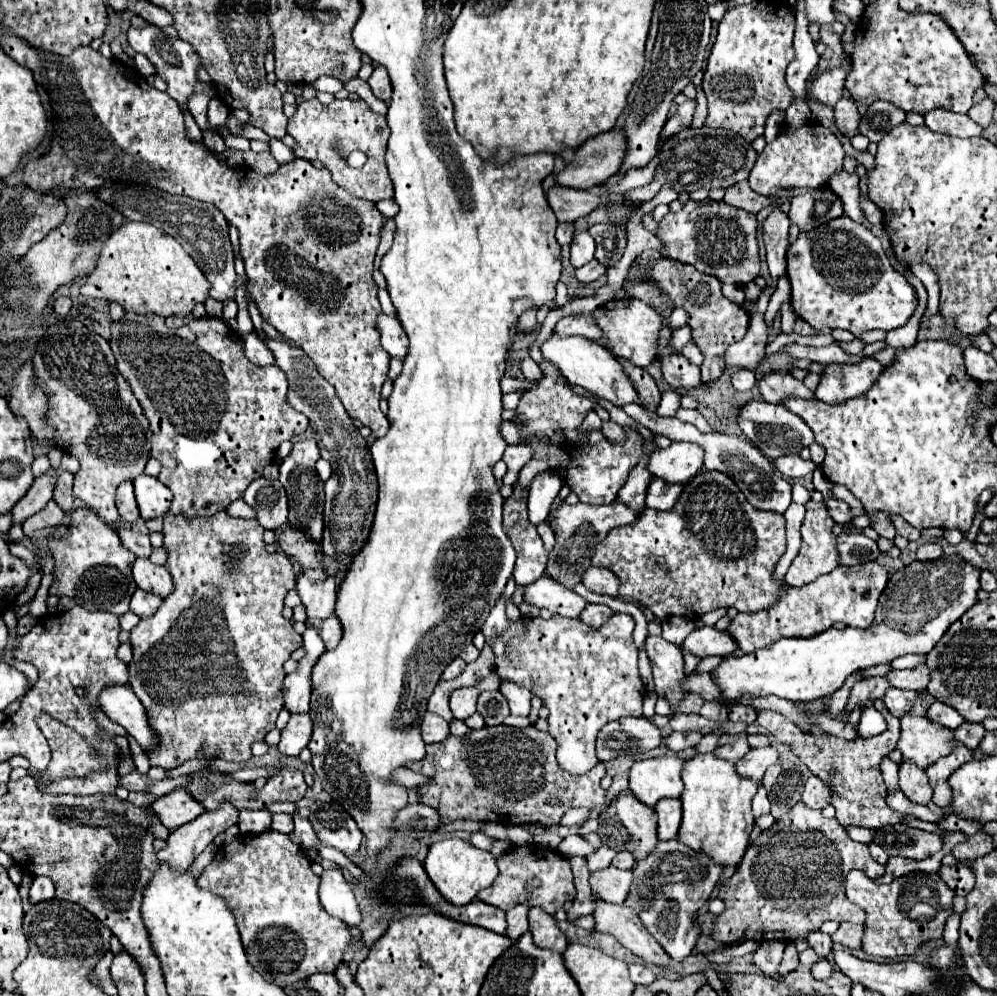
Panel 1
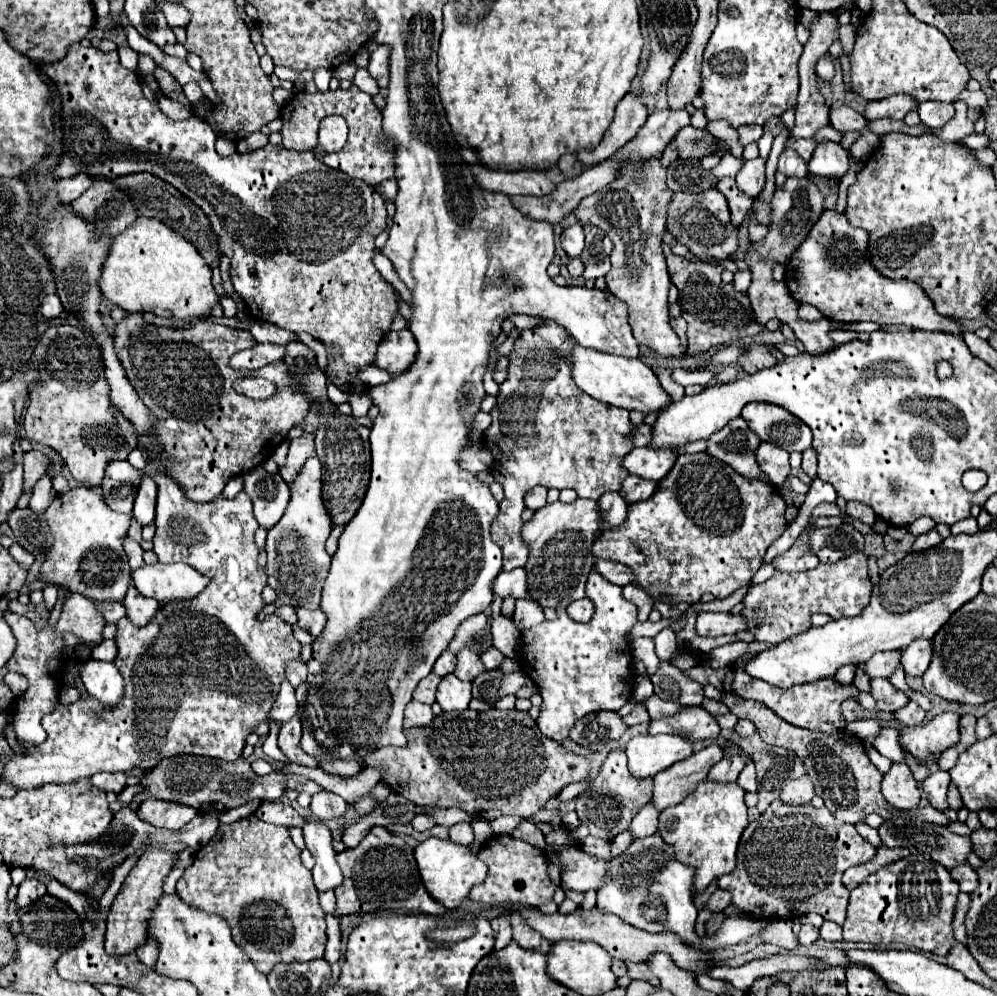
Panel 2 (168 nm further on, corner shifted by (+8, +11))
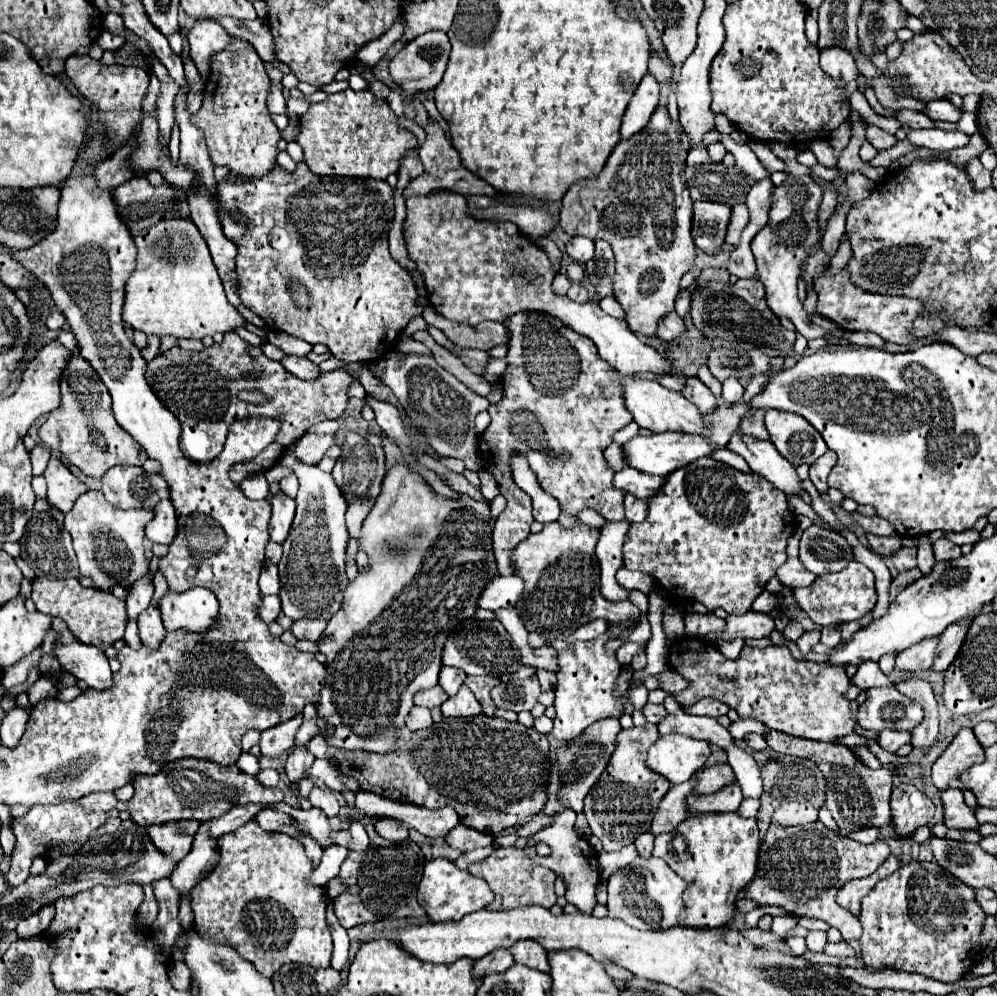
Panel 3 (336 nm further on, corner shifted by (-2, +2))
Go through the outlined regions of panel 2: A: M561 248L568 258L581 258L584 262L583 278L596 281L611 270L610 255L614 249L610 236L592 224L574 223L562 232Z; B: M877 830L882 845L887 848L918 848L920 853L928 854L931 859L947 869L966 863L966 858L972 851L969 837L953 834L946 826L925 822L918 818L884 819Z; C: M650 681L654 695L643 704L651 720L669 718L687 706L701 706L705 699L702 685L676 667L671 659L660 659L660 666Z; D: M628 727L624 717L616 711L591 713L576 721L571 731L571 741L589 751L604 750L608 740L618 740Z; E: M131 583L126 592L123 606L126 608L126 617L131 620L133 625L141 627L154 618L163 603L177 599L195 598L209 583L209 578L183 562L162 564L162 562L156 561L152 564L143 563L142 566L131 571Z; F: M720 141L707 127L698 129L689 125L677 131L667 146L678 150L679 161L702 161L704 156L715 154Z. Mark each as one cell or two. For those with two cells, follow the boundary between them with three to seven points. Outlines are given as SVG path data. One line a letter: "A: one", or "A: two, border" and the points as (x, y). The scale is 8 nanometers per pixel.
A: two, border (583, 225), (584, 246), (579, 256)
B: one
C: two, border (654, 695), (658, 695), (665, 700), (677, 701), (685, 706)
D: one
E: two, border (132, 583), (141, 593), (155, 598), (161, 604)
F: one

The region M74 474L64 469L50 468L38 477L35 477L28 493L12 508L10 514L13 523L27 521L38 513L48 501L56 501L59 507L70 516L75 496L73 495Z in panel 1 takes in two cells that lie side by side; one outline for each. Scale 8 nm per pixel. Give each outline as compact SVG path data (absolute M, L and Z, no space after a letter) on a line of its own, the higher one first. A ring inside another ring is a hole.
M50 468L44 474L35 477L28 493L25 493L21 501L17 502L12 508L10 516L13 518L14 524L17 522L23 524L23 521L27 521L28 517L32 517L32 515L44 509L48 501L53 500L57 474L62 472L64 472L64 469Z
M66 471L57 474L56 485L54 486L53 501L70 516L75 496L73 495L74 474Z

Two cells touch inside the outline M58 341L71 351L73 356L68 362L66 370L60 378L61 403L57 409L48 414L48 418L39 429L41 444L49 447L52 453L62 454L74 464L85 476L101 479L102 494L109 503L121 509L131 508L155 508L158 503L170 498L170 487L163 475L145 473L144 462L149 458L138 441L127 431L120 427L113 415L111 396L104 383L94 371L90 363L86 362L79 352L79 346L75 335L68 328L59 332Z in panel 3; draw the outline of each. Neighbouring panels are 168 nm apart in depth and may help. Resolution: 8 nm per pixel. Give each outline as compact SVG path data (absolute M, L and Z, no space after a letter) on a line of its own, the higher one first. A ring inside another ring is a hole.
M68 328L59 332L58 341L71 351L73 356L68 362L66 370L60 378L61 403L57 409L53 409L48 414L48 418L39 429L39 439L41 444L49 447L52 453L62 454L74 464L85 476L101 479L106 471L114 466L144 466L144 462L149 458L138 441L127 431L120 427L113 415L111 396L104 383L94 371L90 363L86 362L79 352L79 346L75 340L75 335Z
M114 466L101 478L102 494L121 509L155 508L170 498L163 475L145 473L143 466Z

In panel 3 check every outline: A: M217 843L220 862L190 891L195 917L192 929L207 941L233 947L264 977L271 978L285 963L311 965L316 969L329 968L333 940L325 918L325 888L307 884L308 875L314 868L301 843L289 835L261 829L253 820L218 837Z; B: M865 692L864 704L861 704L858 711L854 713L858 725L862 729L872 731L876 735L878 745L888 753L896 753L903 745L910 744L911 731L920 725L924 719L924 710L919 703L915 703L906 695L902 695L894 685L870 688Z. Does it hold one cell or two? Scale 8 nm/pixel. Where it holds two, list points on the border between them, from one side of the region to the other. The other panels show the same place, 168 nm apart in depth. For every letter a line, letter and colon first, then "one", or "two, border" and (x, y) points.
A: one
B: two, border (910, 732), (907, 730), (883, 729), (876, 735)

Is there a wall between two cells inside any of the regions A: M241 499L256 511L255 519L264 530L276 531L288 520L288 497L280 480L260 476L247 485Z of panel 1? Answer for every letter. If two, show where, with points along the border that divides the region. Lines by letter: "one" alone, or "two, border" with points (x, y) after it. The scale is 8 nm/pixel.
A: one

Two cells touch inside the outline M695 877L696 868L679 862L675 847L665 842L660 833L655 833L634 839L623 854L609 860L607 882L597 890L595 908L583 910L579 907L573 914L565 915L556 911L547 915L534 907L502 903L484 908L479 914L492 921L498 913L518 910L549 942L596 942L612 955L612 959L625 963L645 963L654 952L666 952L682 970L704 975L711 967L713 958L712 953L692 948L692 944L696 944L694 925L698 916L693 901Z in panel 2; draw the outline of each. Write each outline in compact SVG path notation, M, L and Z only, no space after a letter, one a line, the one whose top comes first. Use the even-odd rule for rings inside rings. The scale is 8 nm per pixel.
M651 834L634 839L630 847L617 858L609 860L609 875L604 886L597 890L596 908L604 914L616 915L627 924L654 934L673 932L691 946L696 944L694 925L698 910L693 893L696 868L676 859L676 849L660 837Z
M502 903L500 905L494 905L489 908L480 910L479 914L483 918L487 918L492 921L495 915L503 913L505 911L511 913L511 911L518 910L522 913L526 921L535 927L535 930L540 932L544 938L547 938L549 942L561 942L562 940L576 940L579 942L596 942L599 946L602 946L604 950L608 951L608 954L612 955L612 959L622 960L625 963L630 962L646 962L646 959L654 954L656 951L666 952L672 956L672 960L676 963L676 966L682 968L682 970L689 970L695 975L707 974L709 967L711 967L713 958L712 953L702 951L700 949L692 948L683 944L676 934L670 931L664 931L664 933L654 934L644 930L639 930L630 924L624 922L624 920L616 917L612 914L604 914L599 912L597 908L591 908L583 910L579 907L573 914L560 914L556 911L554 914L542 914L539 909L534 907L527 907L524 905L510 905Z

